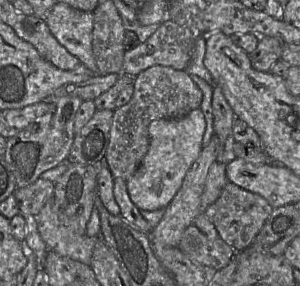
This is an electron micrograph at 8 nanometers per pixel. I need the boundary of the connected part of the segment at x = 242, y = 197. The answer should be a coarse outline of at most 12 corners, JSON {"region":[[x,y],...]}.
{"region":[[228,182],[205,215],[236,252],[253,243],[272,211]]}

